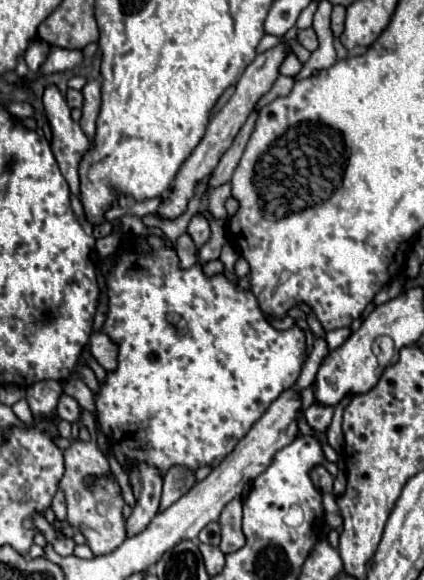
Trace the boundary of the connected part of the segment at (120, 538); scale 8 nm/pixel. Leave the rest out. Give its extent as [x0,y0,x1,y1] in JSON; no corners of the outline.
[59,440,126,556]

